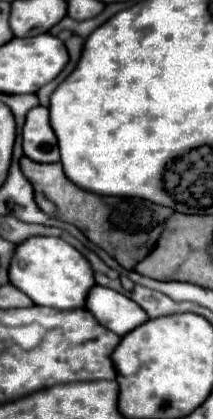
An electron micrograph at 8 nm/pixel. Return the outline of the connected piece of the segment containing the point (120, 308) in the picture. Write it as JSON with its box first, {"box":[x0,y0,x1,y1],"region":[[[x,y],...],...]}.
{"box":[86,285,148,337],"region":[[[94,285],[88,291],[86,309],[92,311],[100,325],[112,329],[120,337],[148,321],[148,315],[140,309],[140,305],[102,285]]]}

